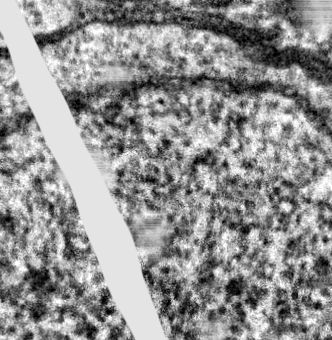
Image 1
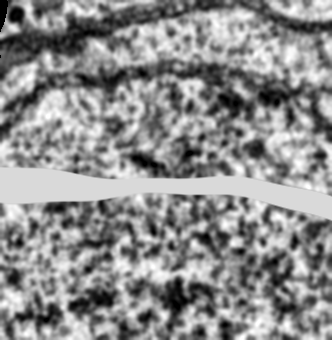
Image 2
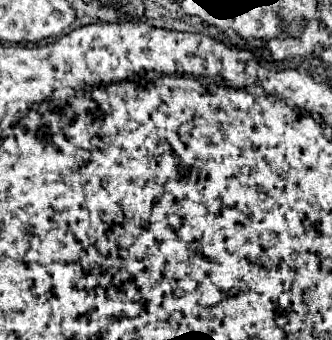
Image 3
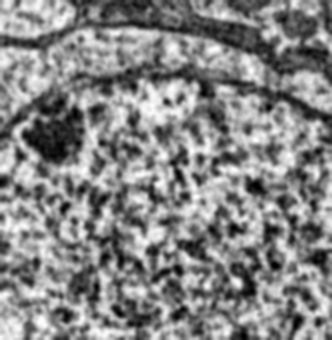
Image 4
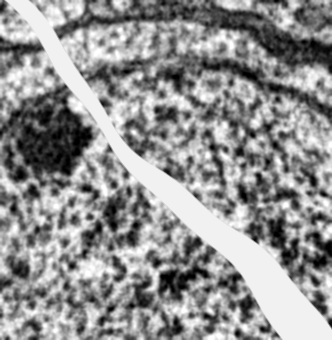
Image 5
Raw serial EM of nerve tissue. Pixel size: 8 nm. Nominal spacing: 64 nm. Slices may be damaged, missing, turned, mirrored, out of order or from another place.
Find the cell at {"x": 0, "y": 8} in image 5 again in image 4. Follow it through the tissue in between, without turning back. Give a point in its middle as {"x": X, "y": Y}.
{"x": 27, "y": 12}

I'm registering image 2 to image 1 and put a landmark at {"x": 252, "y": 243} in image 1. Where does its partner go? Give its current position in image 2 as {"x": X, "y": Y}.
{"x": 88, "y": 259}

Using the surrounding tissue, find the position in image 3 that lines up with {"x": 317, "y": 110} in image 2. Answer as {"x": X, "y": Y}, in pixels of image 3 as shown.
{"x": 15, "y": 121}

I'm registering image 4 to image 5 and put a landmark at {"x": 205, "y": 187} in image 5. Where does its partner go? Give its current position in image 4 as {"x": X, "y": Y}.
{"x": 196, "y": 194}

